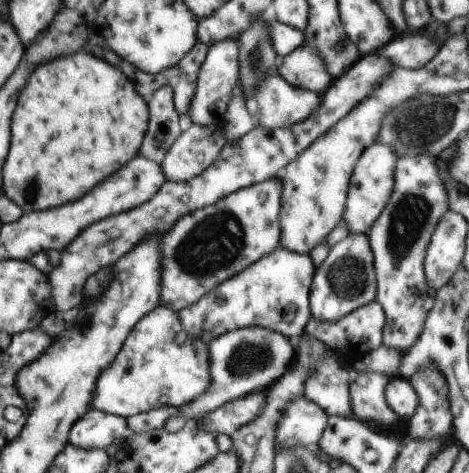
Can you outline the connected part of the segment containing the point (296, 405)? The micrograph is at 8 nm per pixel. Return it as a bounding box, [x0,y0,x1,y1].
[275,396,329,452]

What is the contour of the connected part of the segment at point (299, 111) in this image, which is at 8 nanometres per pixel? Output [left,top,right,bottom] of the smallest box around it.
[252,73,320,128]

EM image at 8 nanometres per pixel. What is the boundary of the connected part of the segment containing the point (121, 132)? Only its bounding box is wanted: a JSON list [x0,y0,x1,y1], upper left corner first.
[2,52,148,213]

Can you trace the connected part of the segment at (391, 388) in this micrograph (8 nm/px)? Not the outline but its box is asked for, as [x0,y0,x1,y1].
[385,376,419,416]

